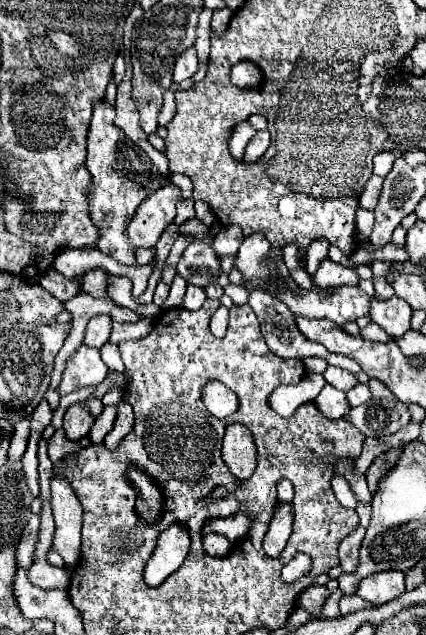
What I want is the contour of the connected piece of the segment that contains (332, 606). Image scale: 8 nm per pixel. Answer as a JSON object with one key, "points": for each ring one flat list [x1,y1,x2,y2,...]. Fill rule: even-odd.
{"points":[[332,592,332,594,330,594,330,598,328,598,328,600,326,600,326,604,324,604,322,616,326,616,326,618,336,618,336,616,340,616,338,602,340,602,340,598,342,598,342,596,344,596,342,592]]}

